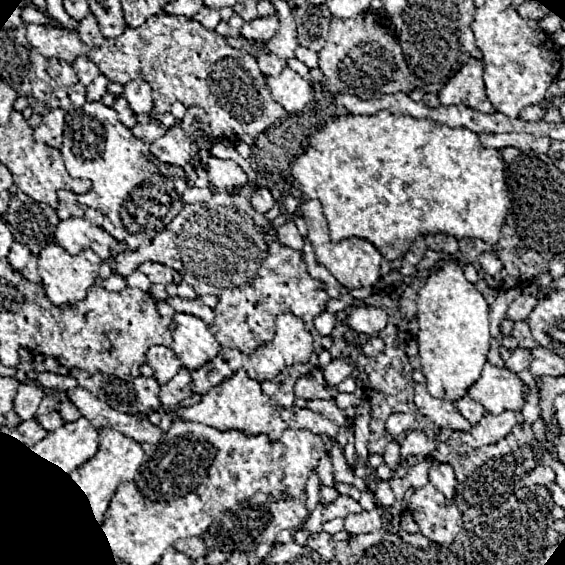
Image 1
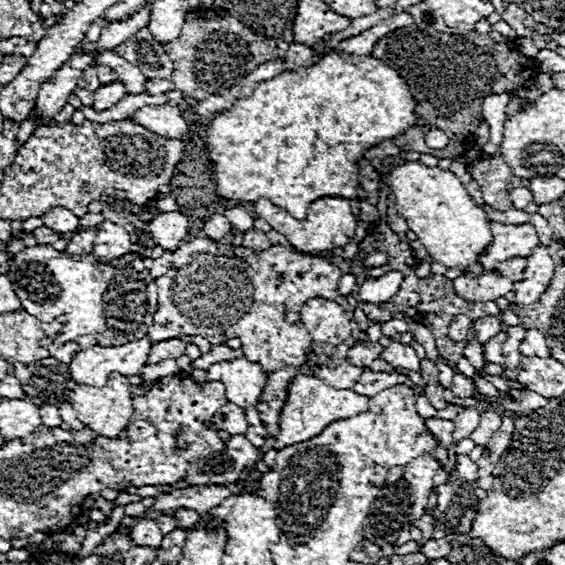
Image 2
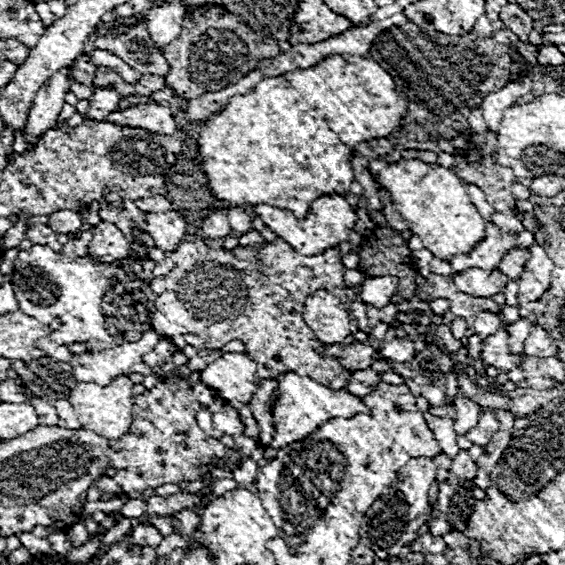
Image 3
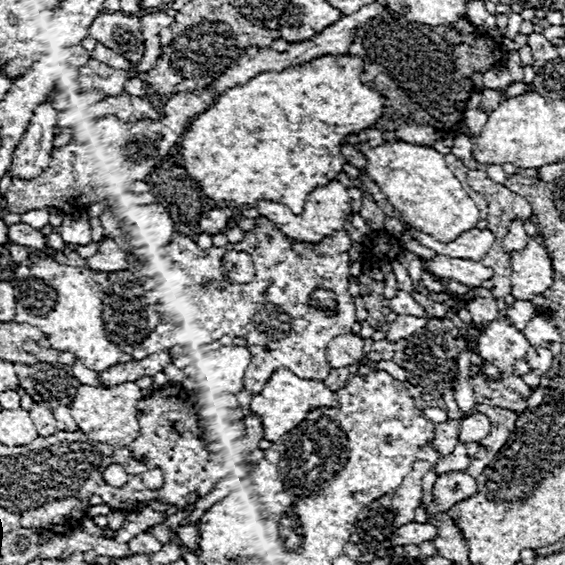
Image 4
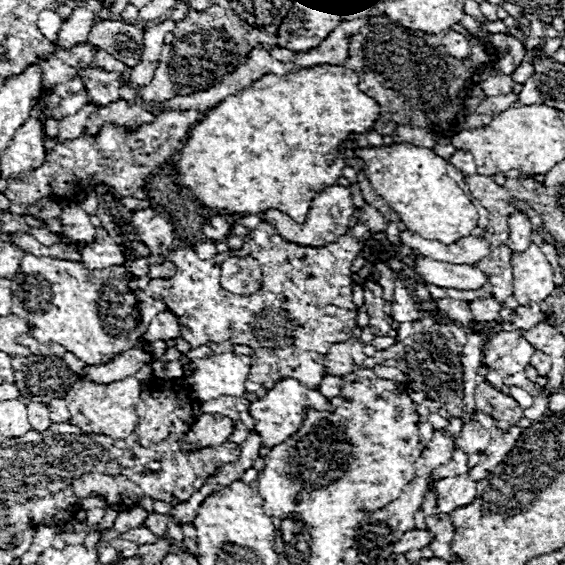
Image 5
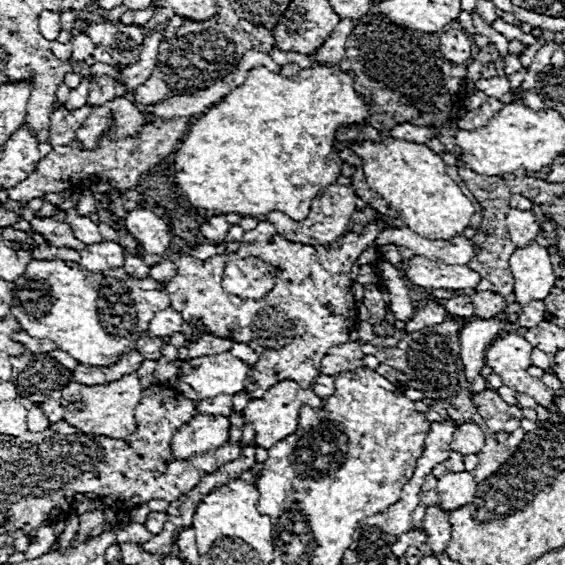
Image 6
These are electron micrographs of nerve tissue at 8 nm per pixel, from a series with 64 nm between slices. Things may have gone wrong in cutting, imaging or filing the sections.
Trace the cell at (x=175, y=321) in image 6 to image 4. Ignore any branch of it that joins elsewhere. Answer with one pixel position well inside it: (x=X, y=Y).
(x=166, y=335)

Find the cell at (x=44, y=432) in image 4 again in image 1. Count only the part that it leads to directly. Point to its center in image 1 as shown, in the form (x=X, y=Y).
(x=18, y=257)

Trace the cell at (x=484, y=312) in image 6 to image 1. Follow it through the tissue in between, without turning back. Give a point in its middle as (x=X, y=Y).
(x=415, y=443)

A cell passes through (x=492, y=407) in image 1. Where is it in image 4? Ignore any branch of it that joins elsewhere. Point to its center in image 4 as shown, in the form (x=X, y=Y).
(x=472, y=245)

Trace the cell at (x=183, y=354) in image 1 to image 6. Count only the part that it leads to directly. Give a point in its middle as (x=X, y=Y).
(x=222, y=374)

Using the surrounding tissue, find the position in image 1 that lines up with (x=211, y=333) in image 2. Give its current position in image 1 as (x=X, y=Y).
(x=195, y=281)

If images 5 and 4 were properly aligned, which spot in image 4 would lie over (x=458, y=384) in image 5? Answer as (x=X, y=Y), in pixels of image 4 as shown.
(x=455, y=377)

